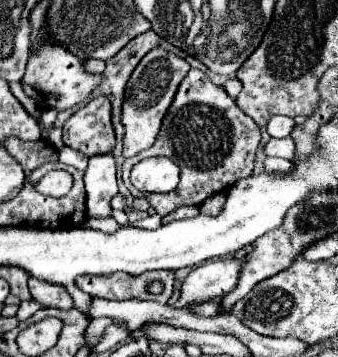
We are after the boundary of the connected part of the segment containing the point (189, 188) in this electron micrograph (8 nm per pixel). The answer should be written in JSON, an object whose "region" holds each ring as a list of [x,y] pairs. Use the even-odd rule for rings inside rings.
{"region":[[[190,70],[184,82],[180,84],[180,90],[176,92],[174,102],[168,108],[168,114],[164,116],[156,144],[124,160],[122,180],[130,190],[130,194],[134,198],[140,198],[142,192],[132,188],[130,184],[130,178],[128,178],[130,168],[136,164],[136,160],[142,160],[142,158],[170,156],[182,170],[178,188],[168,194],[146,194],[148,202],[156,208],[156,212],[160,216],[166,216],[168,212],[184,204],[200,206],[206,198],[228,190],[232,182],[238,182],[240,178],[246,178],[248,174],[252,174],[258,146],[260,146],[260,128],[252,122],[252,118],[244,114],[238,108],[238,104],[226,94],[226,90],[222,86],[216,86],[204,72]]]}

